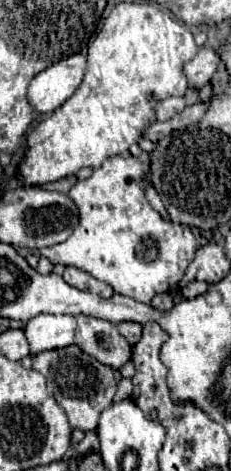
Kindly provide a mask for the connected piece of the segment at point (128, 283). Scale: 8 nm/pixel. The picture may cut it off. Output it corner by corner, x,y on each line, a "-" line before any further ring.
111,157
99,169
95,169
89,179
77,181
67,193
79,209
77,229
71,233
71,237
65,243
43,247
39,253
47,257
53,265
63,265
63,267
69,265
83,269
91,277
111,285
115,293
131,297
139,303
151,303
151,299
157,293
175,289
195,257
197,241
189,227
163,221
161,215
149,205
143,185
147,179
147,169
149,167
135,157

